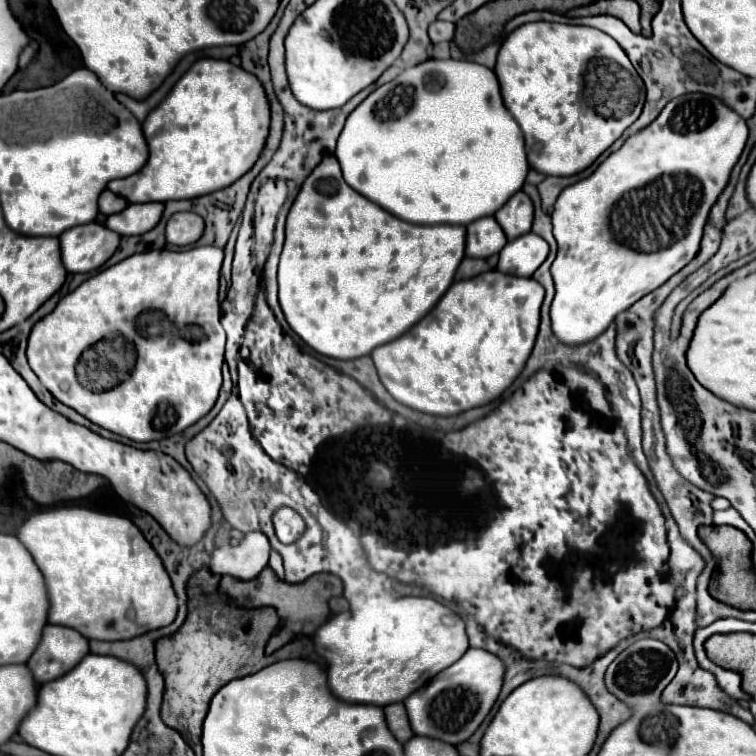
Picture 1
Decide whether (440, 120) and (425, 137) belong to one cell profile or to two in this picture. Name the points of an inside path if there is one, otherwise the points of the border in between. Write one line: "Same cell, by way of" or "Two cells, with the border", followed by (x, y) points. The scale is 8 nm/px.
Same cell, by way of (427, 137)

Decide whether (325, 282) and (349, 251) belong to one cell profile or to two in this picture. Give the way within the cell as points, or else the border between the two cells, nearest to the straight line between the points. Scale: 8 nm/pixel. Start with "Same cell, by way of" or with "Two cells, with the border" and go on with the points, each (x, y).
Same cell, by way of (321, 270), (343, 263)

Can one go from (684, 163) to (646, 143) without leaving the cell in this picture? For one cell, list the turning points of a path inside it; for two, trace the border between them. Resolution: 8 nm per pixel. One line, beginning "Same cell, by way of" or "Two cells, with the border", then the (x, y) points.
Same cell, by way of (665, 157)

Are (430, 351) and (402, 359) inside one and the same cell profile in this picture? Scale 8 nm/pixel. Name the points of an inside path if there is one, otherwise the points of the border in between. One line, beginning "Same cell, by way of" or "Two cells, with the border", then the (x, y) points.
Same cell, by way of (412, 349)

